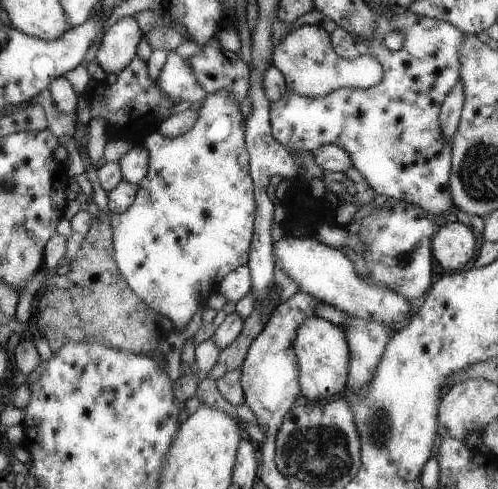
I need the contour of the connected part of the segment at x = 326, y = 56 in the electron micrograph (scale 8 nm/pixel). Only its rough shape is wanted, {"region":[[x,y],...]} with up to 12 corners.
{"region":[[320,25],[272,48],[289,91],[322,97],[369,88],[384,70],[369,54],[344,59]]}

